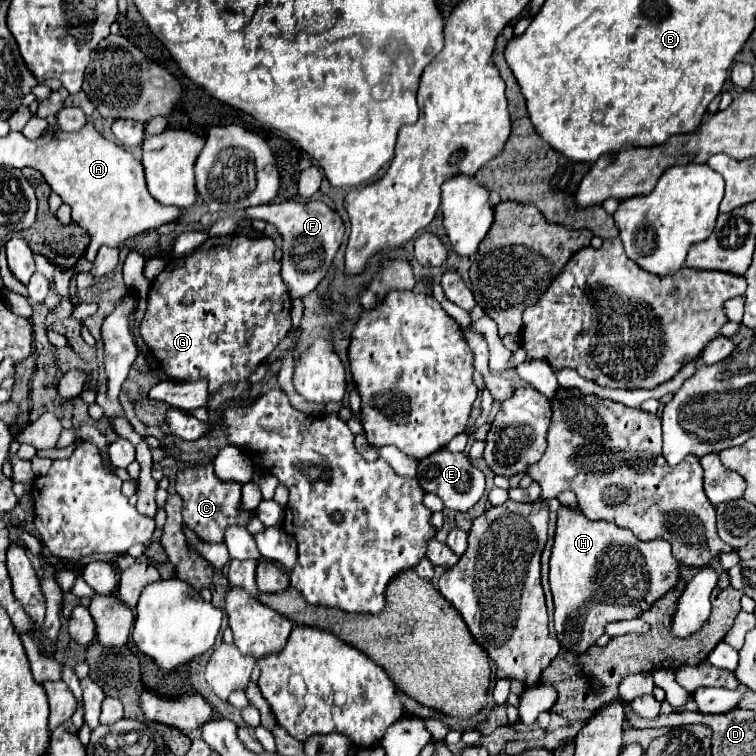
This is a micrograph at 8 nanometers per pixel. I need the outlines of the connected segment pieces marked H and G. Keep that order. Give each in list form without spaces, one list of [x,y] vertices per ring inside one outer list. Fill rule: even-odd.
[[[560,508],[558,528],[554,536],[554,548],[550,558],[550,588],[554,596],[554,628],[562,650],[584,654],[606,632],[606,624],[634,620],[650,610],[656,600],[674,590],[680,582],[680,564],[672,556],[668,542],[640,542],[630,530],[618,528],[612,522],[592,522],[580,510]],[[568,624],[580,628],[580,632],[568,632]]]
[[[220,236],[220,238],[208,238],[198,250],[194,250],[190,256],[184,258],[172,258],[164,272],[152,280],[152,288],[148,294],[148,308],[144,314],[144,320],[140,324],[140,336],[144,340],[144,344],[148,346],[150,354],[156,358],[158,368],[172,378],[178,384],[186,384],[186,382],[198,382],[198,380],[206,380],[208,382],[208,394],[218,392],[224,384],[230,382],[240,382],[250,378],[250,374],[256,372],[256,368],[272,354],[272,350],[278,346],[278,342],[290,332],[292,328],[292,320],[290,320],[290,296],[288,290],[280,278],[280,262],[274,260],[274,240],[268,236],[262,238],[250,238],[250,236]]]

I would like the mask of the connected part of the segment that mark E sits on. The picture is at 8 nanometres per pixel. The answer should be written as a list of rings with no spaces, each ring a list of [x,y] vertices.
[[[440,450],[440,452],[424,458],[418,464],[416,480],[420,482],[420,486],[426,492],[432,492],[432,494],[440,496],[446,508],[456,510],[456,512],[472,510],[484,494],[484,474],[478,468],[474,468],[474,464],[470,462],[470,458],[464,452],[454,454],[450,450]]]

